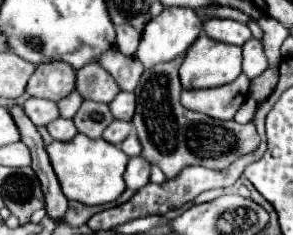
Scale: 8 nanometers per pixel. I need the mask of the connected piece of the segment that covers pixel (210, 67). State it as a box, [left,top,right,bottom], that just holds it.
[179,34,241,88]

